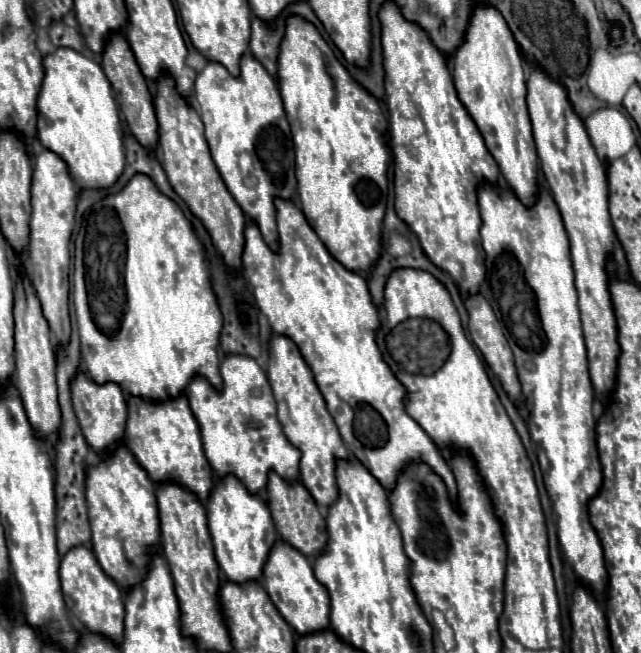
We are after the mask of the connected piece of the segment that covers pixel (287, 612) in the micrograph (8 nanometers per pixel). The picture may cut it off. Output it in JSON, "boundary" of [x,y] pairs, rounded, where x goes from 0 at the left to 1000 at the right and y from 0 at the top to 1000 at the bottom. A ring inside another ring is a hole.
{"boundary":[[[432,827],[413,864],[407,891],[429,931],[448,949],[448,956],[463,968],[463,974],[491,971],[513,962],[513,910],[507,897],[491,885],[488,867],[479,858],[479,851],[463,845],[457,836],[451,836],[441,827]]]}

